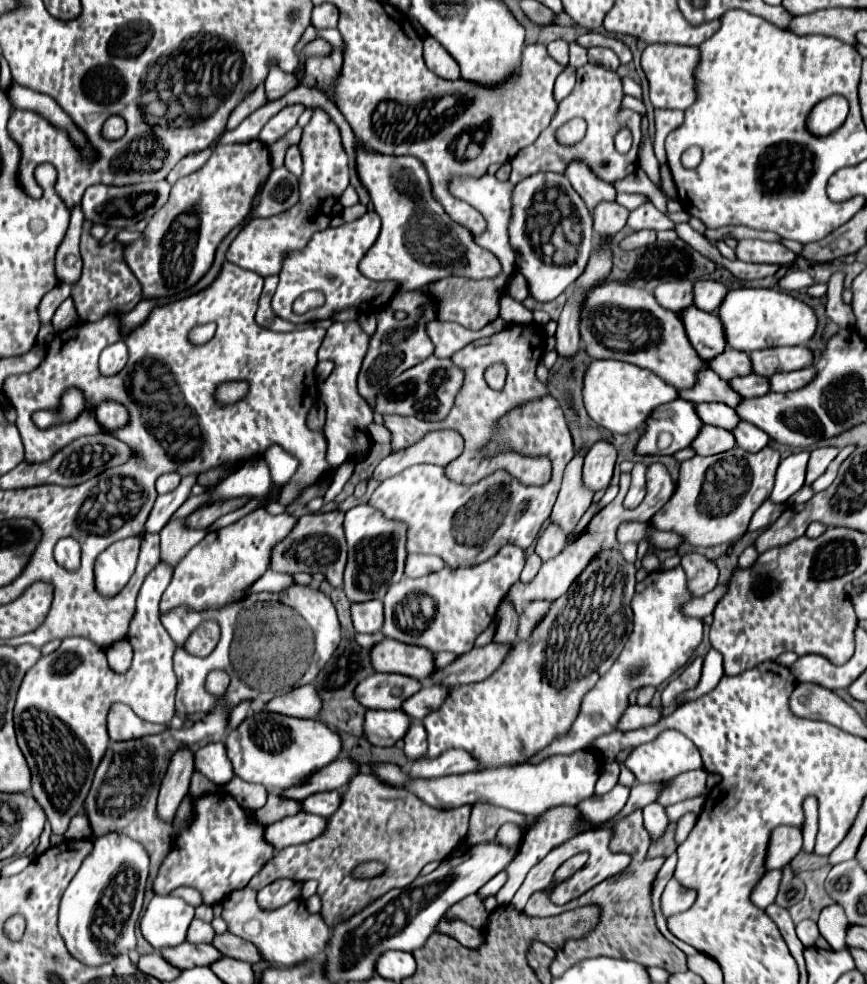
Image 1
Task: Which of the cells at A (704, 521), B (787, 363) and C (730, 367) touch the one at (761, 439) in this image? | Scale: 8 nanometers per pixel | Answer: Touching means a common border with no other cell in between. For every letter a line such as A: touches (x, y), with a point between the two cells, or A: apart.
A: touches (751, 452)
B: apart
C: apart

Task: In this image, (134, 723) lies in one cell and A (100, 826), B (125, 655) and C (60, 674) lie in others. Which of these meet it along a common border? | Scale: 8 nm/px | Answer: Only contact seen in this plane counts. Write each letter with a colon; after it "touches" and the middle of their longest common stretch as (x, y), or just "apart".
A: touches (139, 737)
B: apart
C: touches (133, 712)

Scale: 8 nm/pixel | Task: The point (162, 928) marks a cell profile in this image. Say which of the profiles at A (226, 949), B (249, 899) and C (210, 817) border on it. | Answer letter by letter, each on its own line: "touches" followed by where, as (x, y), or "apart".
A: apart
B: apart
C: touches (163, 894)

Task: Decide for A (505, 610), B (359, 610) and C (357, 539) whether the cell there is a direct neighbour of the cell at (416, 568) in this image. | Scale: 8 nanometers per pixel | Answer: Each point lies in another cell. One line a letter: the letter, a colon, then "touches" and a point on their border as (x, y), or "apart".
A: apart
B: apart
C: touches (404, 564)

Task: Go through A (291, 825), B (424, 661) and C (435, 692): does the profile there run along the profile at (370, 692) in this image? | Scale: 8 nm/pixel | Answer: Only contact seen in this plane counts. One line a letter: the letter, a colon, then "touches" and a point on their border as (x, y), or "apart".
A: apart
B: touches (400, 674)
C: touches (411, 695)

